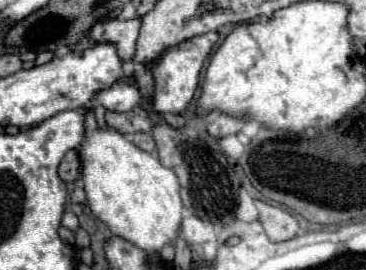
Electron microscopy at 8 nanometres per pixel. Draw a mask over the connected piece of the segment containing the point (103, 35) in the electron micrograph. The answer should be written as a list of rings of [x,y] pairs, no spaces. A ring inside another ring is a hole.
[[[134,16],[134,18],[128,18],[128,20],[102,18],[102,22],[98,22],[92,28],[92,40],[94,42],[116,42],[118,54],[124,60],[132,60],[140,26],[142,26],[140,16]]]

